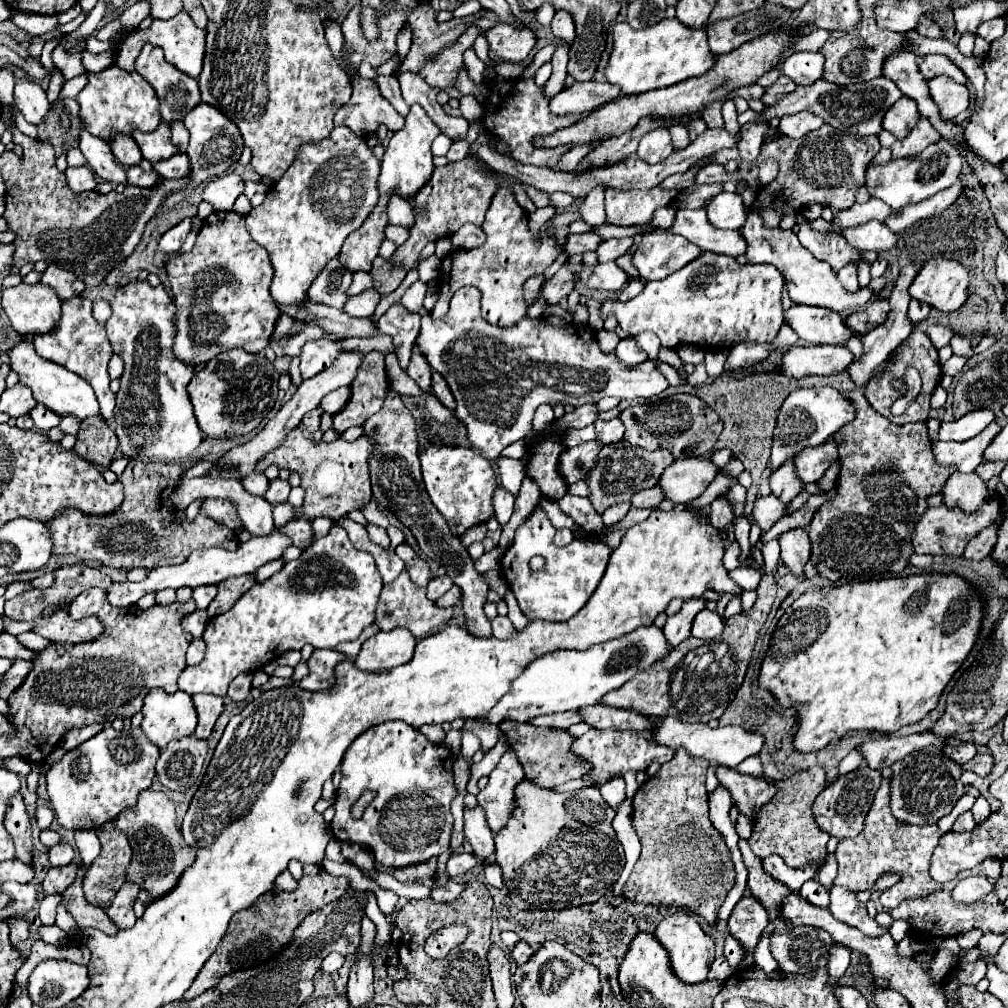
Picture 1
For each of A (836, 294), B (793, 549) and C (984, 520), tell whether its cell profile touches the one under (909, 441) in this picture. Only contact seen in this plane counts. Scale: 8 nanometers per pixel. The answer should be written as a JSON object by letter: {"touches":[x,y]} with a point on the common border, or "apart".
{"A":"apart","B":{"touches":[810,543]},"C":{"touches":[914,530]}}

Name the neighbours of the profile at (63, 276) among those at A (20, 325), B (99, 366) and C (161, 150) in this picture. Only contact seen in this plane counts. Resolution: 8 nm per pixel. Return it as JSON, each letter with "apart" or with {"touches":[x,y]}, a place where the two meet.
{"A":{"touches":[53,291]},"B":{"touches":[71,297]},"C":"apart"}

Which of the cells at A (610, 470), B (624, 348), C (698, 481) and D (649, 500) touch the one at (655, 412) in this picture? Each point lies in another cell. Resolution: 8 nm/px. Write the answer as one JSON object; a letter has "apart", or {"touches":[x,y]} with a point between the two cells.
{"A":{"touches":[649,449]},"B":"apart","C":{"touches":[689,457]},"D":"apart"}

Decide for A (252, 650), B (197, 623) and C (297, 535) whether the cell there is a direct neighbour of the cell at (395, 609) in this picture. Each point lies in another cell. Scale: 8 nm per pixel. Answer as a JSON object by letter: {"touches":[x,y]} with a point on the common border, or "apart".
{"A":{"touches":[376,603]},"B":"apart","C":"apart"}

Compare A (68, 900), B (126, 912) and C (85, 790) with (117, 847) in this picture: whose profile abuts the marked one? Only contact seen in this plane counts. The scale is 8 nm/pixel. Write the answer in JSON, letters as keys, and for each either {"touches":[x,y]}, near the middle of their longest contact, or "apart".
{"A":{"touches":[83,891]},"B":{"touches":[118,890]},"C":{"touches":[102,825]}}

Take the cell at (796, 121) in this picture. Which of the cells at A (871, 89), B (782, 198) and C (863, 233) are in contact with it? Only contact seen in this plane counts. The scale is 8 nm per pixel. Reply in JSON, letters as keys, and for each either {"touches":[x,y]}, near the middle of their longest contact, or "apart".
{"A":{"touches":[805,110]},"B":{"touches":[803,135]},"C":"apart"}

